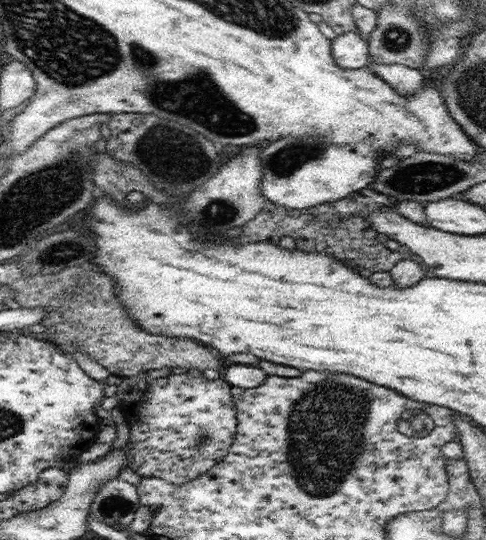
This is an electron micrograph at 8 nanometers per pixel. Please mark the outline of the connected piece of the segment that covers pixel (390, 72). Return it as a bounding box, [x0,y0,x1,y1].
[370,62,424,97]

